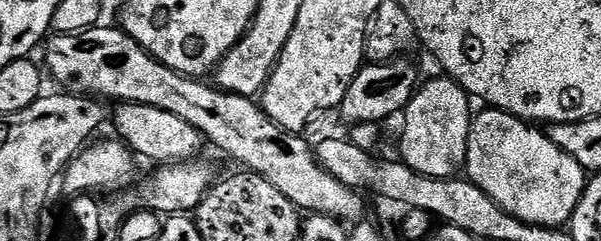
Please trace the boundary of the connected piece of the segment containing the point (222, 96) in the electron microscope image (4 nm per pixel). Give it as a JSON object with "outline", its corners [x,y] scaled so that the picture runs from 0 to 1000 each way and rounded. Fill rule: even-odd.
{"outline":[[[163,100],[148,124],[130,141],[90,137],[80,162],[75,207],[73,286],[97,340],[97,361],[110,378],[136,398],[160,398],[163,411],[195,407],[196,427],[223,423],[251,448],[265,448],[311,498],[318,531],[334,552],[336,577],[354,606],[363,606],[381,656],[403,672],[401,689],[409,710],[436,722],[451,763],[464,780],[464,797],[489,842],[501,880],[519,880],[522,892],[541,892],[554,909],[572,913],[587,929],[602,900],[607,855],[601,842],[602,813],[592,784],[567,759],[532,685],[522,610],[514,610],[514,589],[499,552],[474,539],[464,515],[458,515],[443,481],[441,461],[419,407],[406,407],[396,390],[386,390],[366,365],[346,357],[346,336],[316,324],[271,266],[263,241],[255,241],[231,187],[218,145],[193,104],[175,108]]]}

